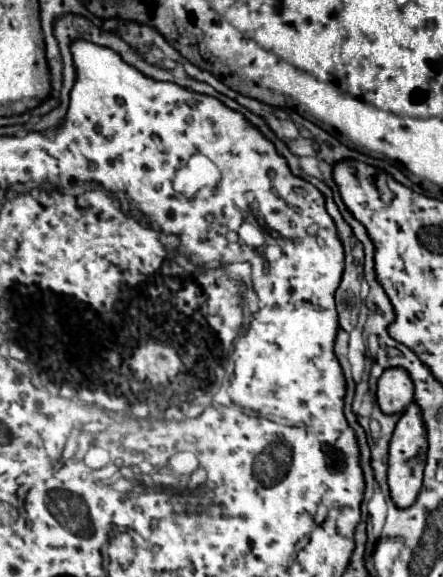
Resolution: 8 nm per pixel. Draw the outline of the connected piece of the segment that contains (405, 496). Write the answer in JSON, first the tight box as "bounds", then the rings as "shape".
{"bounds":[388,401,426,507],"shape":[[[414,401],[406,407],[402,413],[392,441],[390,441],[390,459],[388,459],[388,485],[392,499],[398,507],[408,507],[416,501],[420,489],[422,489],[422,477],[424,477],[424,465],[426,465],[426,425],[422,425],[422,409],[414,405]]]}

